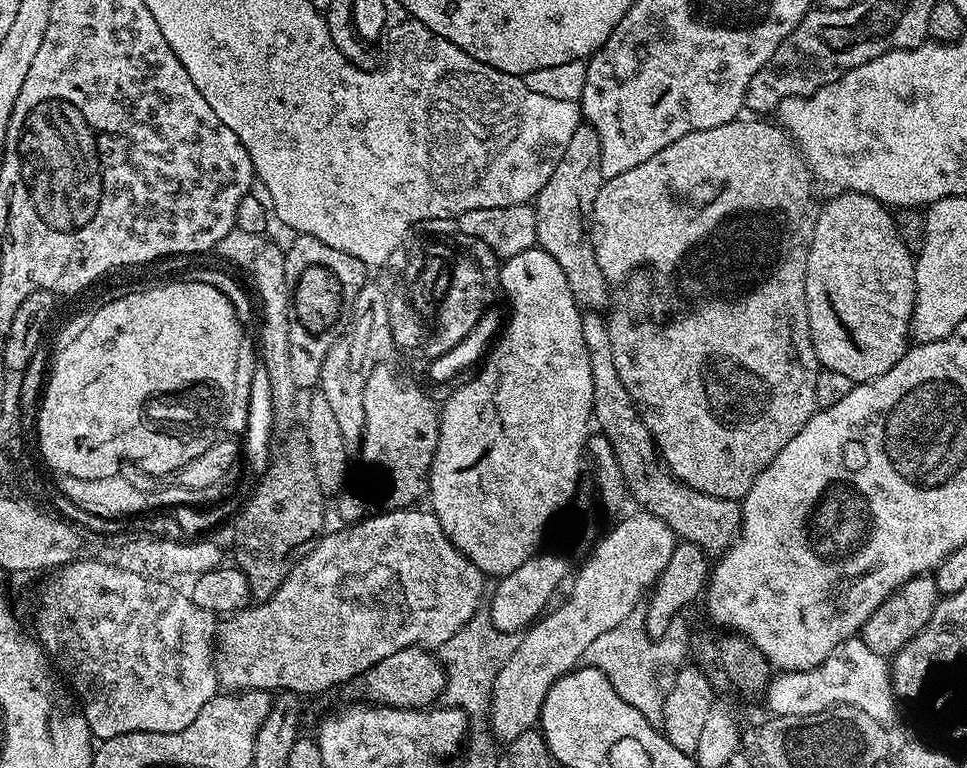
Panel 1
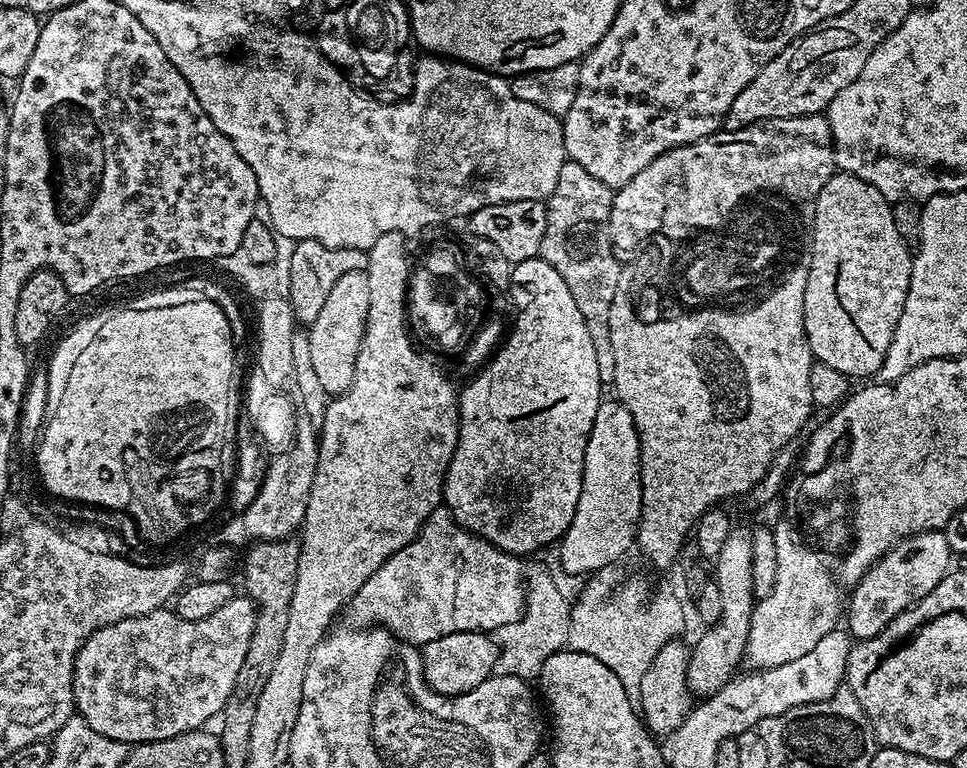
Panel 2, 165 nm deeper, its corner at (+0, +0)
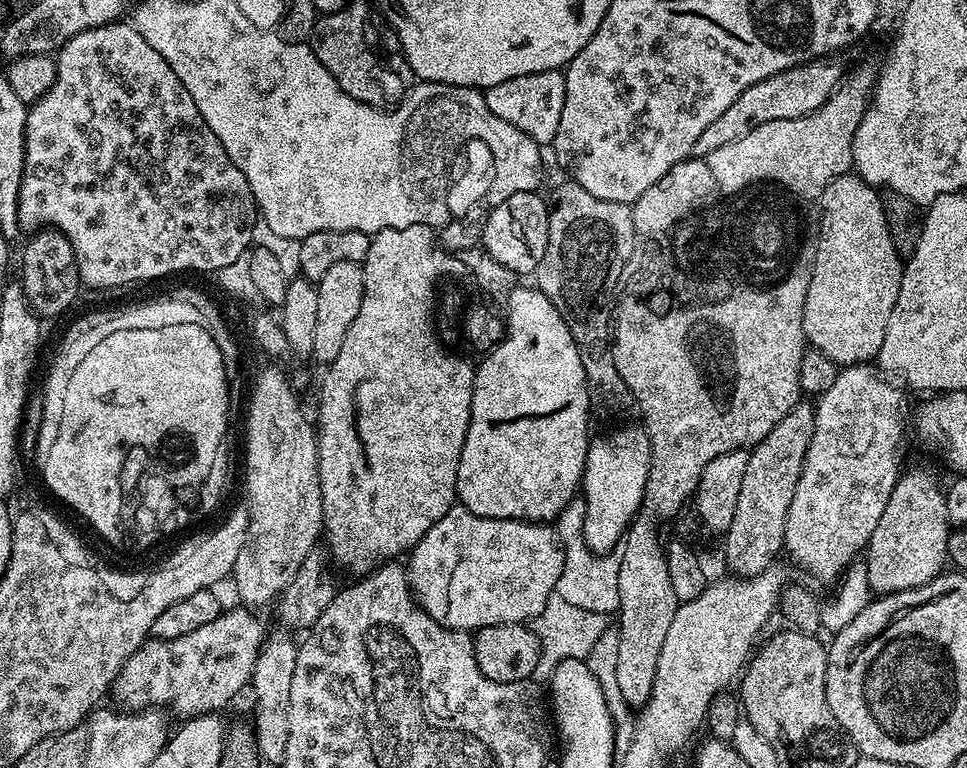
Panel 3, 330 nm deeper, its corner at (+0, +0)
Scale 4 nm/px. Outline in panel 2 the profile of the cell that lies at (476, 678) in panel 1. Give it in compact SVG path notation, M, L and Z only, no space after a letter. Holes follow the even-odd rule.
M529 571L526 576L524 615L506 626L497 628L494 639L497 646L496 672L502 676L517 676L529 682L540 675L542 666L550 654L561 651L567 645L572 629L572 604L554 584L554 576L547 572Z

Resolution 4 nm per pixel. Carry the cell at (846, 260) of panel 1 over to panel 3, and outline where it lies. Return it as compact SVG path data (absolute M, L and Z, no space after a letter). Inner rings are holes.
M849 174L834 178L818 201L820 245L816 251L810 286L806 290L802 326L805 341L838 366L867 364L879 357L882 338L886 338L886 326L890 326L890 313L894 311L894 302L898 302L898 290L902 286L904 264L894 250L880 197L881 193L861 176Z

